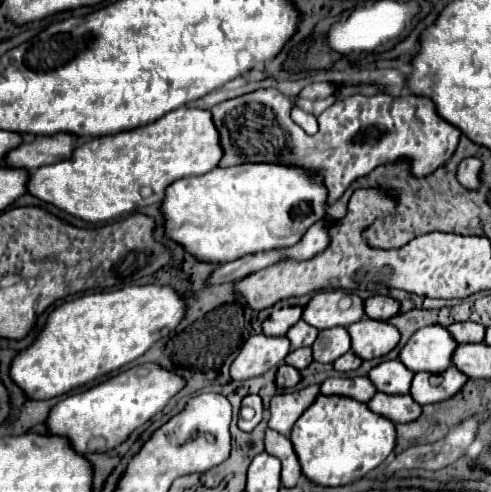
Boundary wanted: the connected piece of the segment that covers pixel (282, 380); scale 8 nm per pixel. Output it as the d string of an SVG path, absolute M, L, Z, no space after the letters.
M281 365L277 369L277 387L287 389L287 387L295 387L301 381L301 373L297 369L293 369L291 365Z

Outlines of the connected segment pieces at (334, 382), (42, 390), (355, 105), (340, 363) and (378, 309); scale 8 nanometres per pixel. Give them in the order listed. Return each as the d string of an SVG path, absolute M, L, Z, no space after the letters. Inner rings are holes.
M333 377L321 383L321 393L345 395L345 397L353 397L357 401L367 403L377 393L377 389L369 381L369 377Z
M131 285L111 293L93 293L93 295L89 293L71 299L49 315L49 321L35 339L35 343L13 359L11 377L27 393L29 399L61 397L75 387L81 387L93 379L99 379L135 361L147 349L151 349L153 341L159 341L161 337L165 337L165 333L171 333L181 323L183 317L185 317L185 301L181 301L179 293L169 285Z
M257 89L245 95L239 95L235 99L221 101L211 109L213 121L217 125L217 131L221 135L221 145L225 151L225 157L221 159L221 167L231 167L231 165L241 165L247 161L255 163L283 163L283 165L299 165L307 169L319 169L325 185L329 189L329 201L333 203L343 195L343 191L357 179L367 173L371 173L377 165L381 163L391 163L397 159L409 159L411 161L411 171L415 177L425 177L433 173L437 167L445 165L457 143L461 131L447 123L443 117L439 117L435 103L429 97L423 95L383 95L383 97L347 97L333 107L327 108L318 117L319 131L317 135L309 137L305 131L291 119L291 109L293 103L279 93L277 89Z
M347 351L345 355L341 355L335 363L333 363L333 367L337 369L337 371L341 371L341 373L347 373L347 371L355 371L357 367L361 365L361 359L353 353L353 351Z
M375 295L365 301L365 315L371 319L379 319L379 321L381 319L387 321L387 319L395 317L399 313L399 309L401 309L399 301L391 299L391 297L383 297L383 295Z

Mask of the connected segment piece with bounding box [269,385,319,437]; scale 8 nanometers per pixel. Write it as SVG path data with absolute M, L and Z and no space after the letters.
M309 385L301 391L291 391L291 393L281 393L271 399L271 419L269 419L269 429L279 431L281 435L291 435L291 429L295 421L303 415L303 411L317 399L319 395L319 385Z

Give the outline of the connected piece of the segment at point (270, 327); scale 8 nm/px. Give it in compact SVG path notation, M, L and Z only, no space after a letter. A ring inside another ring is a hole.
M279 307L271 313L271 317L263 323L265 335L285 335L289 327L293 327L303 315L303 307Z

